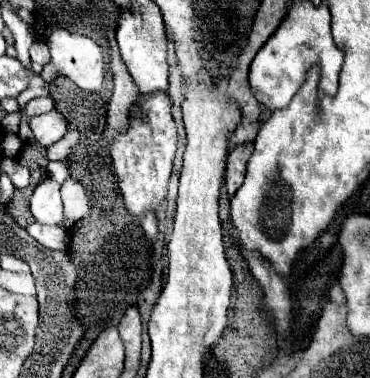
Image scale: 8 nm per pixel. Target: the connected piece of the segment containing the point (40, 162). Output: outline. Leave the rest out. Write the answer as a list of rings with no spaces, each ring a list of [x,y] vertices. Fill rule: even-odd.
[[[26,145],[18,159],[16,159],[20,165],[28,167],[32,177],[30,177],[30,185],[36,187],[38,183],[42,183],[46,177],[48,177],[48,171],[46,171],[46,165],[48,165],[48,157],[46,157],[46,149],[40,147],[40,145]]]

